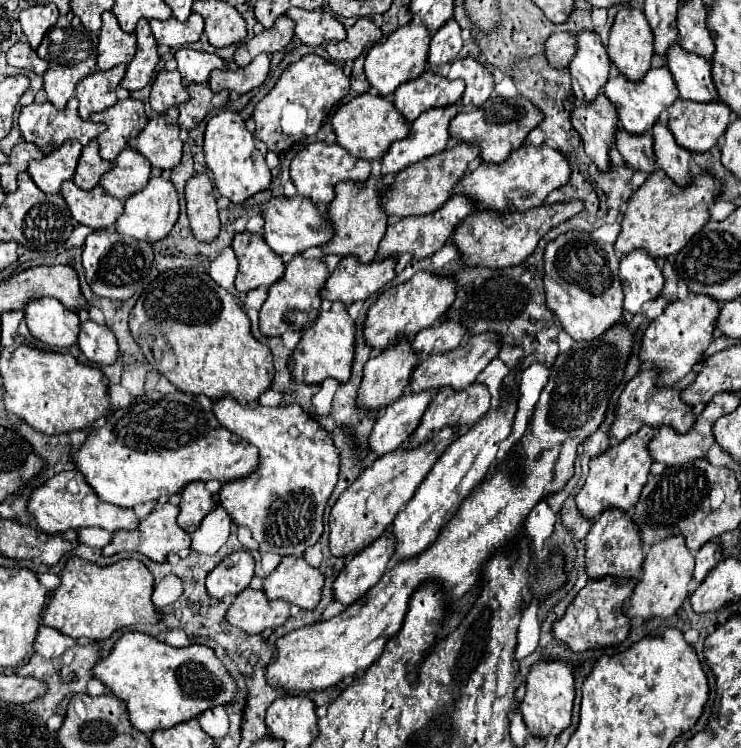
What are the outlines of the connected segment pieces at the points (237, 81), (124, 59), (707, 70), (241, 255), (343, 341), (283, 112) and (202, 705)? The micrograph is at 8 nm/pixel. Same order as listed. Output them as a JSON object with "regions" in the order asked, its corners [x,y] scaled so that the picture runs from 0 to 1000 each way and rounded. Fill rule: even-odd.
{"regions":[[[[351,72],[343,78],[340,86],[321,91],[321,94],[289,94],[289,99],[283,99],[283,118],[289,123],[297,120],[316,120],[321,126],[332,126],[343,118],[348,118],[364,94],[364,75],[362,72]]],[[[151,16],[138,19],[138,40],[132,45],[132,91],[148,94],[159,86],[173,86],[184,72],[184,45],[173,45],[159,35]]],[[[915,59],[904,64],[901,91],[910,102],[918,131],[937,136],[969,136],[969,120],[961,107],[961,86],[939,72],[926,72]]],[[[327,310],[316,318],[313,332],[318,337],[324,361],[318,366],[318,388],[337,390],[351,382],[367,382],[383,366],[383,350],[359,329],[351,313]]],[[[451,404],[445,414],[435,414],[426,430],[410,441],[402,463],[389,484],[391,500],[405,513],[435,513],[440,505],[451,505],[459,513],[472,508],[478,479],[478,433],[467,417],[467,409]]],[[[416,72],[391,86],[372,115],[345,139],[340,152],[345,163],[343,182],[354,187],[362,201],[372,206],[386,203],[404,187],[425,180],[435,168],[435,160],[470,126],[470,120],[472,104],[456,86],[448,86],[426,72]]],[[[194,845],[165,848],[151,864],[151,872],[138,877],[124,893],[124,904],[167,939],[175,968],[189,979],[232,973],[265,960],[275,949],[302,944],[318,930],[318,914],[286,866],[273,861],[235,866]]]]}

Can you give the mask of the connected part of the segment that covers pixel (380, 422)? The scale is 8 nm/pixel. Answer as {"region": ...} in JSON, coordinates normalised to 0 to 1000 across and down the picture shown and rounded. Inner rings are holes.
{"region":[[[580,524],[545,527],[537,537],[516,548],[497,586],[499,604],[513,612],[529,602],[537,602],[548,591],[548,586],[553,586],[556,575],[567,567],[567,559],[578,545],[580,535]]]}

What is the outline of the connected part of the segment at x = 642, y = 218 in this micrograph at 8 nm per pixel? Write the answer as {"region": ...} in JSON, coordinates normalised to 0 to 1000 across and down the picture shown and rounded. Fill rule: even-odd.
{"region":[[[885,227],[872,243],[853,259],[839,291],[839,310],[831,321],[834,340],[850,340],[856,334],[872,334],[880,345],[899,345],[915,340],[918,332],[955,297],[955,273],[972,259],[974,243],[958,233],[937,238],[931,254],[915,254],[896,227]]]}

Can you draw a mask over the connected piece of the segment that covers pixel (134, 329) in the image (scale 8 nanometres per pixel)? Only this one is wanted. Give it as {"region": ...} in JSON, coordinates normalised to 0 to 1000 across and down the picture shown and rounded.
{"region":[[[238,358],[238,361],[224,361],[224,364],[216,364],[211,369],[208,377],[202,377],[197,382],[197,388],[189,393],[184,409],[178,412],[178,420],[175,420],[175,444],[184,455],[184,460],[189,463],[197,484],[213,495],[219,503],[224,503],[240,521],[246,524],[254,524],[254,527],[278,527],[281,532],[291,535],[291,532],[300,532],[300,529],[316,529],[321,537],[343,537],[348,535],[348,529],[364,519],[364,511],[370,505],[370,489],[367,489],[367,473],[359,463],[354,463],[340,447],[337,447],[337,425],[332,422],[332,417],[318,406],[318,398],[305,390],[300,382],[294,382],[278,364],[273,361],[265,361],[265,358]]]}

